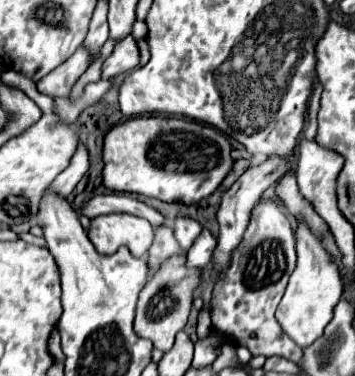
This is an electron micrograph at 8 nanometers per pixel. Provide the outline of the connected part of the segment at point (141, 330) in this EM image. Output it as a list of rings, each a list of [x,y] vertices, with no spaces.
[[[173,257],[165,261],[159,271],[147,281],[139,295],[137,303],[137,315],[135,315],[135,333],[139,337],[151,339],[157,349],[163,353],[173,347],[177,331],[181,331],[187,323],[191,301],[193,301],[193,291],[199,285],[201,271],[199,269],[187,269],[185,267],[185,257]]]

